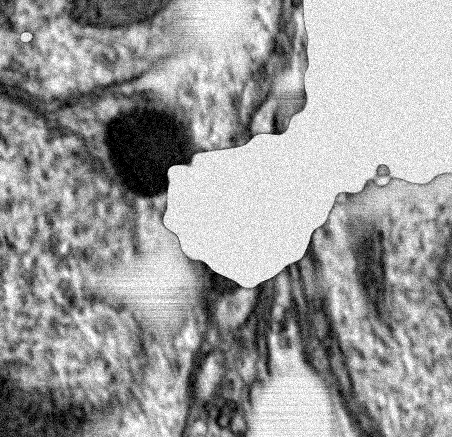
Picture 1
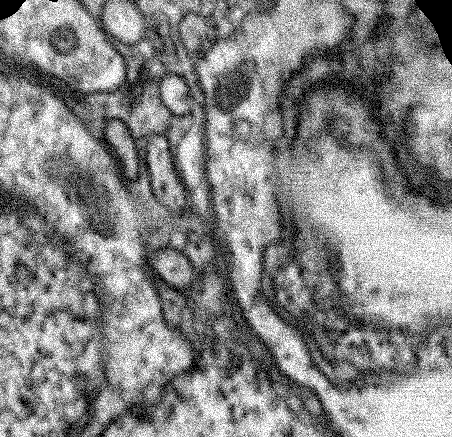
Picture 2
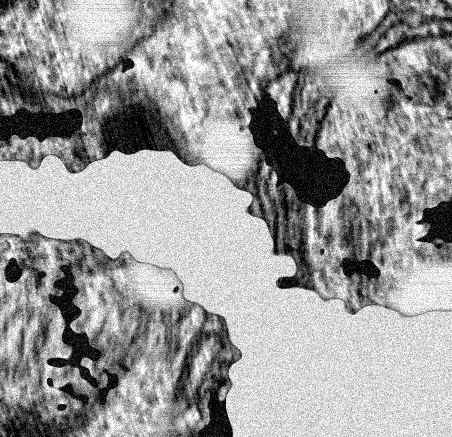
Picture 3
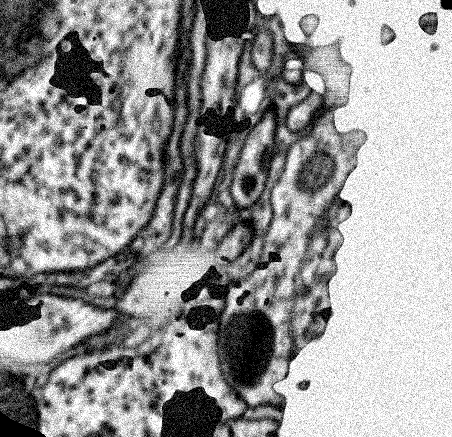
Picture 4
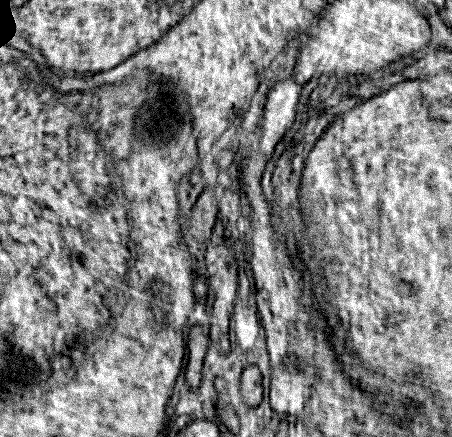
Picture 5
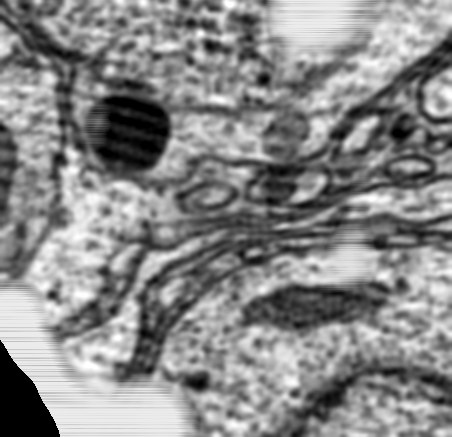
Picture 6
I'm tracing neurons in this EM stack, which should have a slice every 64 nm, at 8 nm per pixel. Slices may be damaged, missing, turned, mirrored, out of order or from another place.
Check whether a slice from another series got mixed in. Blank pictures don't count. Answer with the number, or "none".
none

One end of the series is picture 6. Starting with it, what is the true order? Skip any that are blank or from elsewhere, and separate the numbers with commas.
6, 1, 3, 4, 5, 2

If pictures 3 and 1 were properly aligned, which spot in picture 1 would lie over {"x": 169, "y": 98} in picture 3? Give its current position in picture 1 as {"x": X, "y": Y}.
{"x": 184, "y": 110}

